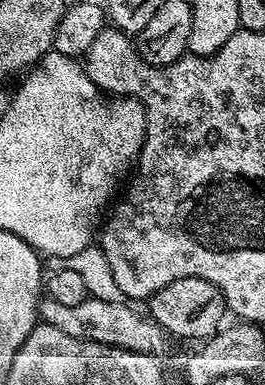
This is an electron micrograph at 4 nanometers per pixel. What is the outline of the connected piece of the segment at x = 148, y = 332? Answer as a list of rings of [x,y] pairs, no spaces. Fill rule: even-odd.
[[[45,297],[40,300],[39,315],[44,322],[71,333],[76,339],[90,339],[93,343],[107,343],[128,351],[164,356],[165,346],[171,342],[170,336],[154,318],[145,313],[140,315],[133,307],[136,306],[117,299],[90,297],[79,301],[77,305],[65,305],[53,298]]]

